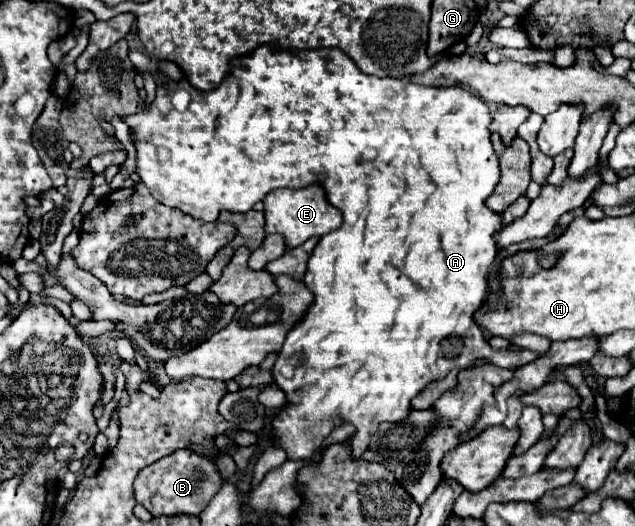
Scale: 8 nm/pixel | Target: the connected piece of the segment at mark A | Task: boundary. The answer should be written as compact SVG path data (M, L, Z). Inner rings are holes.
M270 45L258 47L254 53L232 61L230 73L226 79L214 89L214 91L200 91L190 87L190 107L180 113L172 107L170 99L172 95L168 91L182 89L182 81L168 81L164 85L158 85L156 99L140 113L134 113L130 117L124 117L122 121L130 127L134 135L136 145L136 173L142 179L142 183L148 187L150 195L168 205L178 207L184 213L192 215L200 221L216 221L220 211L246 211L246 209L234 209L234 207L248 207L252 209L254 203L262 201L266 193L274 189L298 189L312 183L318 183L326 189L328 201L344 213L344 223L338 231L330 231L326 237L320 239L316 245L310 261L308 271L304 277L306 287L314 293L314 303L310 305L308 313L302 317L300 323L294 325L294 329L288 333L286 343L278 355L276 367L274 367L274 379L278 387L286 393L288 405L272 417L274 427L274 445L282 447L290 459L308 459L314 455L314 451L322 449L322 439L336 427L344 423L352 423L356 427L356 435L352 437L354 457L360 457L368 449L368 441L372 433L378 429L382 421L404 421L410 411L410 401L416 397L428 383L442 379L446 375L446 369L454 367L470 367L476 359L486 359L498 367L516 369L520 365L526 365L536 359L536 353L528 349L512 351L512 349L500 349L494 351L488 341L484 341L482 331L478 323L474 321L474 313L484 301L486 295L486 273L490 263L494 261L498 247L494 241L494 233L502 229L500 215L486 207L486 199L494 191L494 187L500 181L500 161L498 155L492 149L490 143L490 109L488 105L470 93L470 89L442 89L442 87L426 87L416 85L406 79L380 79L362 73L354 61L342 53L340 49L310 49L310 51L286 51L286 49L274 49ZM364 147L374 147L378 151L378 157L374 161L364 161L362 151Z

